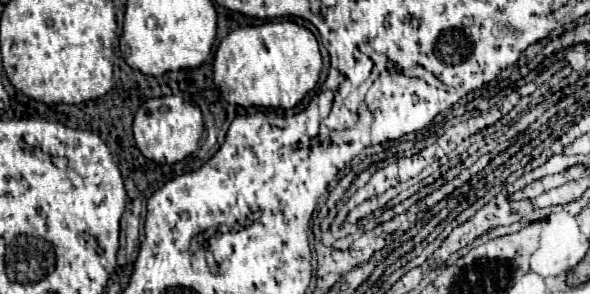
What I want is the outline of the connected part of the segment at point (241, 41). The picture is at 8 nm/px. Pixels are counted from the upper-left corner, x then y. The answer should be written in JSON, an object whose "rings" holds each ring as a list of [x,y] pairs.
{"rings":[[[268,22],[232,30],[214,56],[214,82],[221,96],[244,108],[294,108],[316,86],[320,70],[322,56],[316,36],[296,22]]]}

